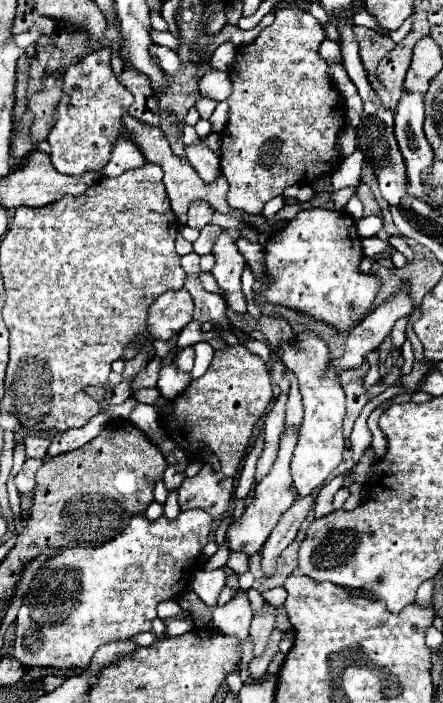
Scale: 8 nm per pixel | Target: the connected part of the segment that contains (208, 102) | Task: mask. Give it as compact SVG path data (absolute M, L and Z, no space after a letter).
M197 91L195 97L197 97L197 99L195 99L195 109L199 111L201 119L209 119L211 113L215 111L215 107L217 107L217 101L211 99L211 97L205 97L201 91Z

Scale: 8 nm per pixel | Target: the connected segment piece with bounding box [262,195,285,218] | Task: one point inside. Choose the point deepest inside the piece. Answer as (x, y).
(274, 205)

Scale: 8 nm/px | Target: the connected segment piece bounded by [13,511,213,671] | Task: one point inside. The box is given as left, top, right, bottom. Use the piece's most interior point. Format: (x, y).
(83, 598)

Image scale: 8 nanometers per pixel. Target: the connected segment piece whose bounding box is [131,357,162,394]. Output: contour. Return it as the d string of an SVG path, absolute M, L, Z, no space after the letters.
M155 357L148 363L147 369L137 375L132 383L132 394L135 393L137 389L157 386L161 362L162 358Z

